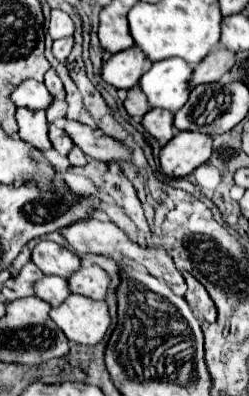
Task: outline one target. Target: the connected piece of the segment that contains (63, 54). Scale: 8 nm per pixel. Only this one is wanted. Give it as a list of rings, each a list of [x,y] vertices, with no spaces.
[[[68,37],[68,39],[58,39],[58,41],[54,41],[52,51],[54,51],[54,55],[56,55],[58,61],[66,61],[68,55],[70,55],[70,51],[72,51],[72,47],[74,47],[74,39]]]

